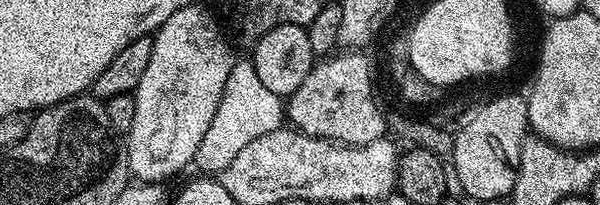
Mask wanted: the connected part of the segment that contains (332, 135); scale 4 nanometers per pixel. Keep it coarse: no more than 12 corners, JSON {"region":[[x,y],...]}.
{"region":[[369,59],[314,62],[287,99],[296,130],[346,147],[386,138]]}

